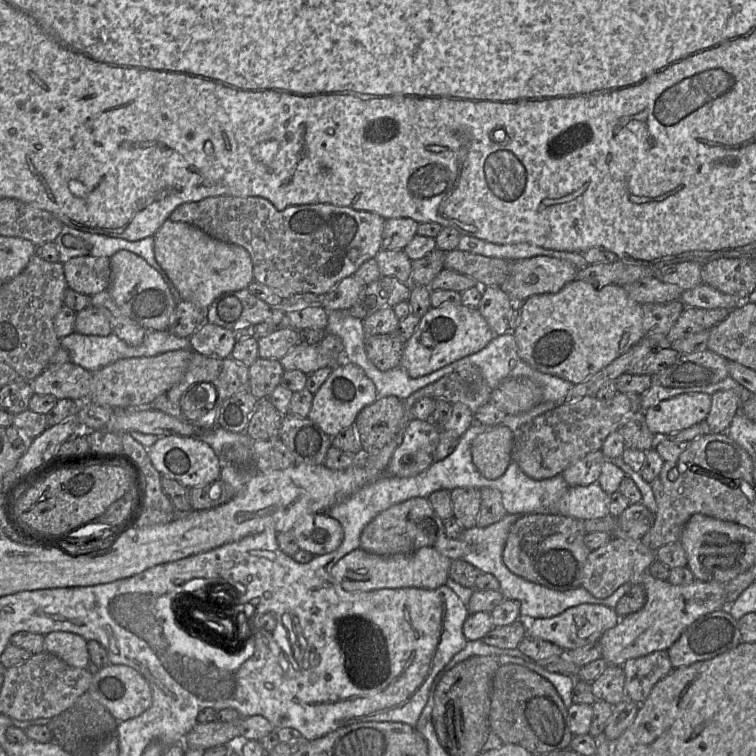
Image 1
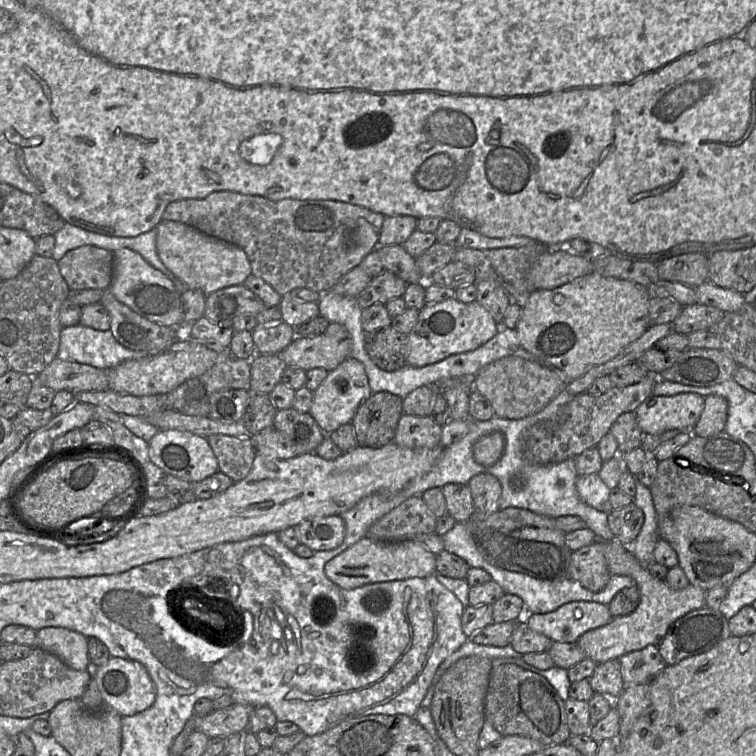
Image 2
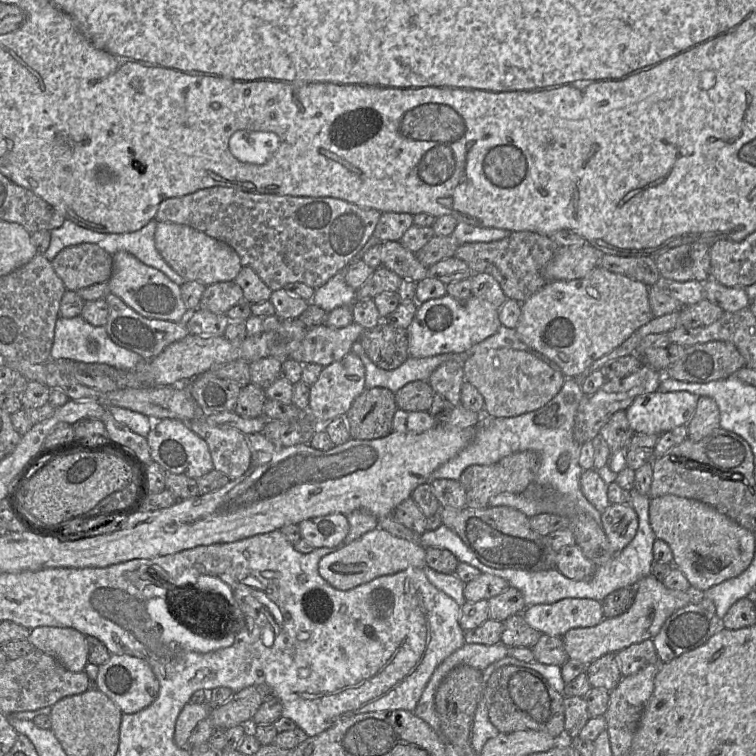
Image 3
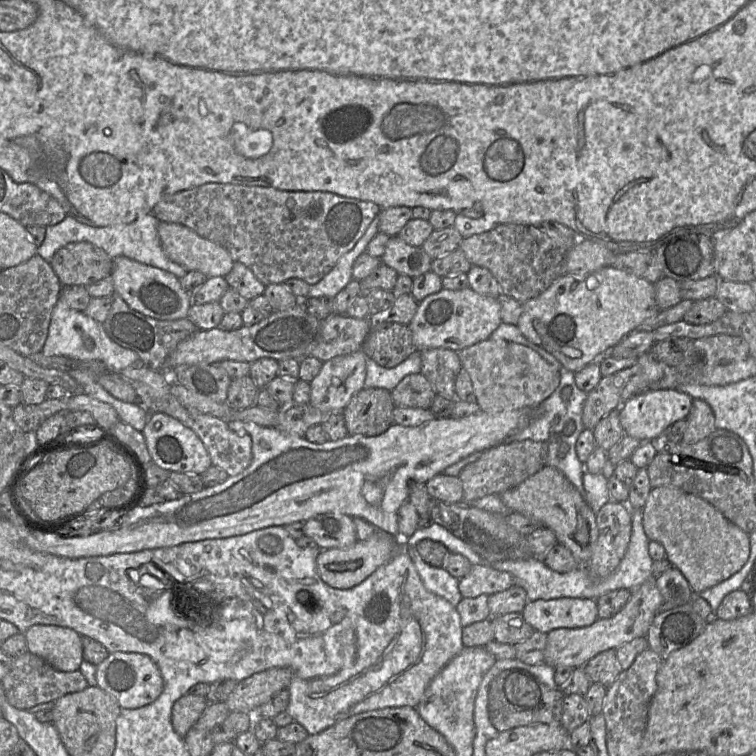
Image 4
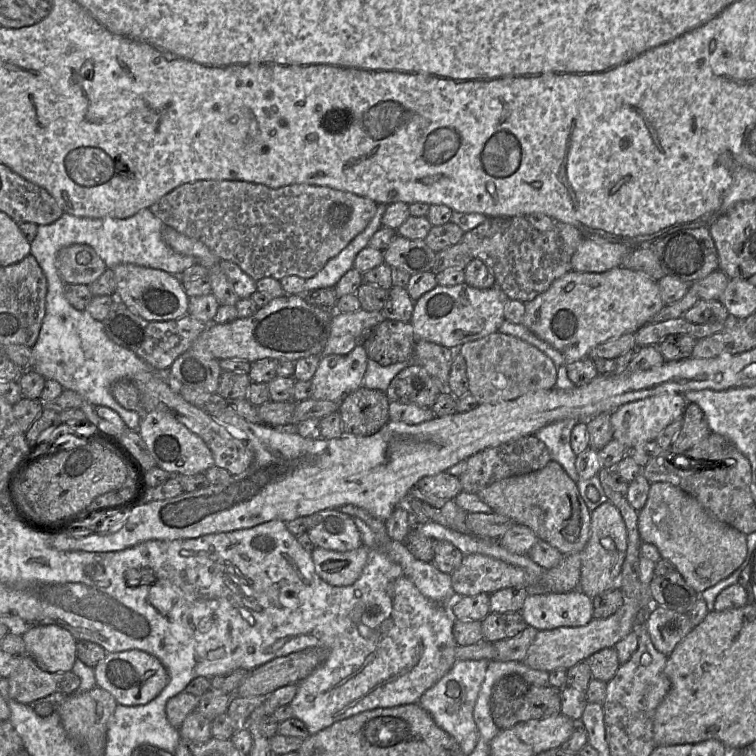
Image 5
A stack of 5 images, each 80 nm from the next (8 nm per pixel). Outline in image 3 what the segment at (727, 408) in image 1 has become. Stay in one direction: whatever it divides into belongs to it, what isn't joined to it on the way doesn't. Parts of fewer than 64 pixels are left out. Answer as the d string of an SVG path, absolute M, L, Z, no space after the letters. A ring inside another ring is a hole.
M699 396L696 410L687 428L687 438L692 441L699 441L720 428L720 411L713 398Z

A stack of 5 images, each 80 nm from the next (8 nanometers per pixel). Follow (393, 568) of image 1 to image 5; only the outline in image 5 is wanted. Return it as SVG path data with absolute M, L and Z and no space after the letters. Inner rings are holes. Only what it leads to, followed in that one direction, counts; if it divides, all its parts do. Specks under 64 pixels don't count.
M361 546L347 552L337 552L315 547L312 558L316 573L332 586L349 586L361 575L369 558L370 550Z

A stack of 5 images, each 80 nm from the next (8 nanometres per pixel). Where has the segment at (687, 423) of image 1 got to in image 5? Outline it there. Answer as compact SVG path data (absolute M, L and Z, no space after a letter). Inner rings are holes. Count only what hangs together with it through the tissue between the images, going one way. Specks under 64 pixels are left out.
M677 393L654 395L623 404L610 413L613 439L623 444L628 450L655 440L668 425L683 417L687 404L684 395Z

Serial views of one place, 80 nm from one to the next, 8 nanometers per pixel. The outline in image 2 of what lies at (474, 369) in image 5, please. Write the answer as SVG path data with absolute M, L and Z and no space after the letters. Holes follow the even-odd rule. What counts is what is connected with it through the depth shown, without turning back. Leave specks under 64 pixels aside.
M507 356L488 364L474 377L474 389L491 404L495 417L520 419L543 409L565 388L565 383L551 369L539 362Z

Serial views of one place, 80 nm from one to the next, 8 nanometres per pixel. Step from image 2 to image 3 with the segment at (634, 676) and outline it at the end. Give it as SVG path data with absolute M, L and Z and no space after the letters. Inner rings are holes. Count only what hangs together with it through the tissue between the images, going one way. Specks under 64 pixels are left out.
M652 639L632 644L616 655L623 677L635 674L648 665L660 663Z

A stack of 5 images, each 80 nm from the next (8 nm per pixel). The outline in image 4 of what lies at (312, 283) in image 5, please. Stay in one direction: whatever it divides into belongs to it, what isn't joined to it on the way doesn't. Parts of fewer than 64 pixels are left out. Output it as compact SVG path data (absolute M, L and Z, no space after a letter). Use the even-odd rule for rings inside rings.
M377 214L355 246L345 253L319 282L310 286L308 296L334 298L353 279L354 262L366 252L367 245L378 232L379 215Z

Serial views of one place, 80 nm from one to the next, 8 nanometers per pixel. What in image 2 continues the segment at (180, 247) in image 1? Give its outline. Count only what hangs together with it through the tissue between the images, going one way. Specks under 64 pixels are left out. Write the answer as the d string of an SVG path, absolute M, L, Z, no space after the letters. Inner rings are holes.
M162 220L157 226L156 250L163 265L189 289L199 289L205 295L217 290L243 285L252 274L245 251L237 245L208 236L196 228Z

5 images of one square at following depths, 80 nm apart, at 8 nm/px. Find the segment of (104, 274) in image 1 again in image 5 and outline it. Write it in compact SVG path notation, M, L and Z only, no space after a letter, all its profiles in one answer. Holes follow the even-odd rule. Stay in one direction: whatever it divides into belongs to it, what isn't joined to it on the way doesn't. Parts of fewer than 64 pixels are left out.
M72 244L58 251L56 267L65 284L90 285L107 269L104 260L86 244Z

